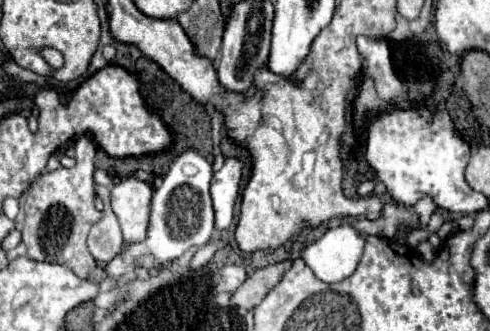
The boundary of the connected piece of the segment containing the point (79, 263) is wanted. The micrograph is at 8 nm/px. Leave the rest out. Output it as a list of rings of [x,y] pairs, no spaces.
[[[83,135],[75,144],[75,168],[57,168],[53,172],[41,174],[27,192],[25,200],[25,224],[23,224],[23,244],[27,246],[27,256],[39,262],[53,262],[71,268],[79,278],[87,278],[89,270],[95,266],[95,258],[87,250],[87,234],[95,222],[101,220],[103,212],[95,208],[95,188],[93,188],[93,156],[96,144]]]

